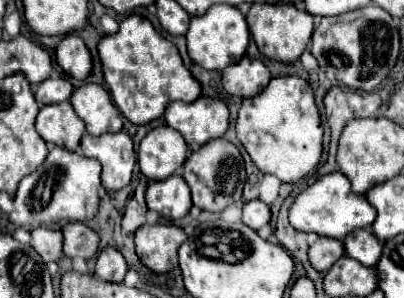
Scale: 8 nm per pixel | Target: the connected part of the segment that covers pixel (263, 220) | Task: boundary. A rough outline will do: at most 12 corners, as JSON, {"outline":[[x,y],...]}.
{"outline":[[262,200],[244,204],[242,222],[260,230],[270,222]]}

